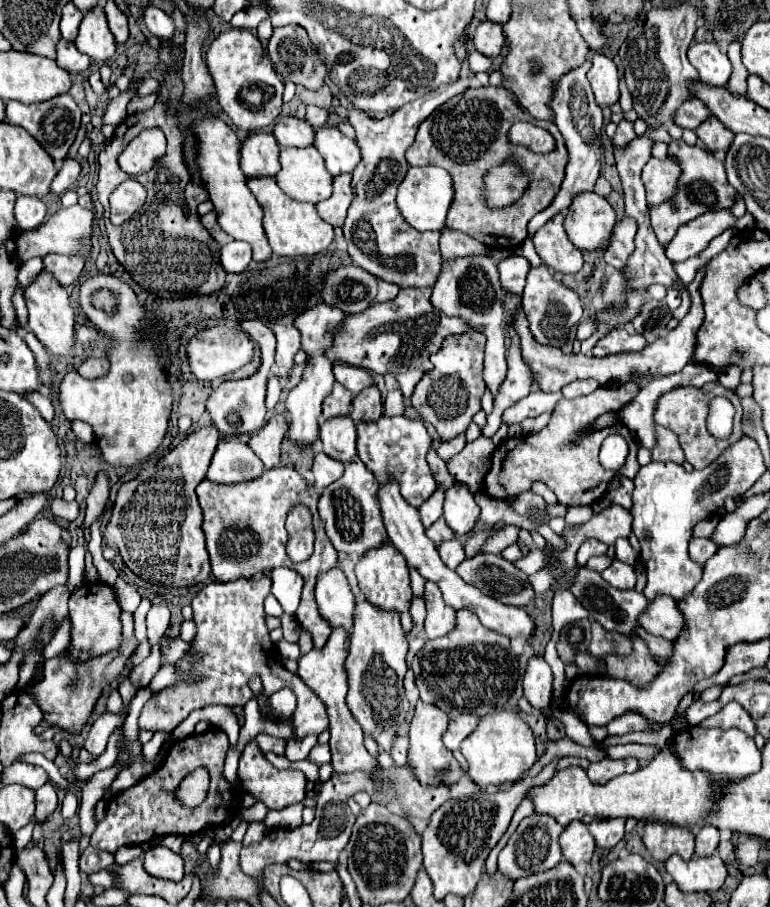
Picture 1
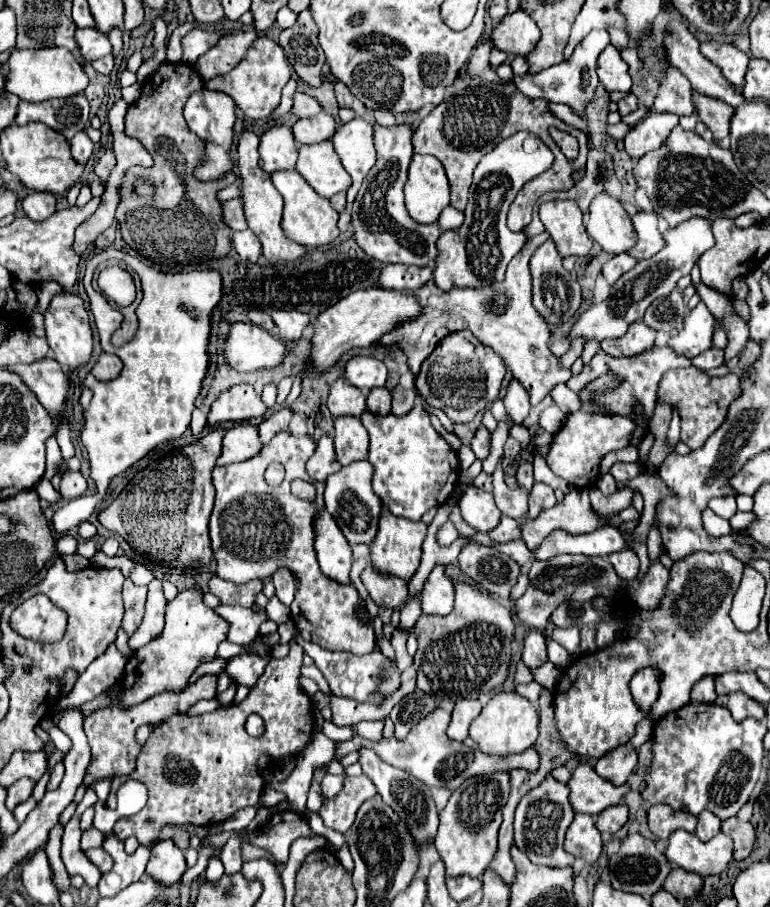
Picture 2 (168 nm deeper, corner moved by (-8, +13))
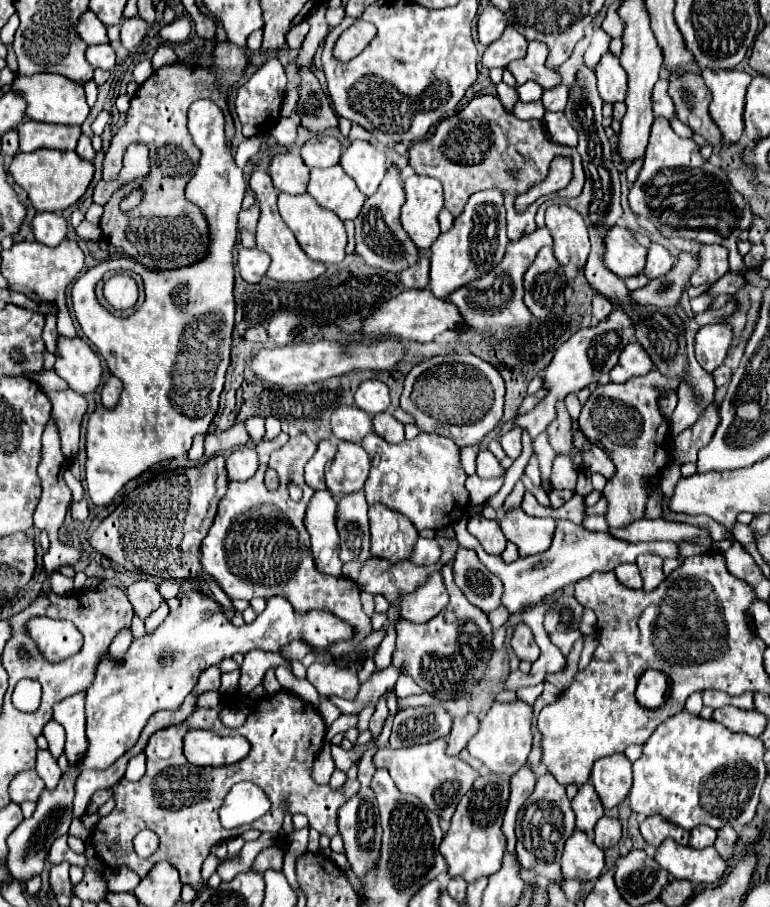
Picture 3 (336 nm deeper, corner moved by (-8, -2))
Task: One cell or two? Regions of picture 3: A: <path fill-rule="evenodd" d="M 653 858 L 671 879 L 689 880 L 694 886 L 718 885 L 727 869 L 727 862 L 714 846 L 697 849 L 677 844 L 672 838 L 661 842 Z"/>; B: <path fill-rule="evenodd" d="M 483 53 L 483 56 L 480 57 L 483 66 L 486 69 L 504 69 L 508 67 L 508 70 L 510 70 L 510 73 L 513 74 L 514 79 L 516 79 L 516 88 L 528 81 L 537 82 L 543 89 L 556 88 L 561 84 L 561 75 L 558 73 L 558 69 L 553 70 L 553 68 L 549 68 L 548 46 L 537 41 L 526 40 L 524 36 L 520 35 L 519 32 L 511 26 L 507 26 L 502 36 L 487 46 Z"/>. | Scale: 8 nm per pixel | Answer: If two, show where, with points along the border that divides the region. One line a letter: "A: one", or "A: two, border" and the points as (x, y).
A: one
B: two, border (529, 41), (525, 55), (514, 59), (506, 66)

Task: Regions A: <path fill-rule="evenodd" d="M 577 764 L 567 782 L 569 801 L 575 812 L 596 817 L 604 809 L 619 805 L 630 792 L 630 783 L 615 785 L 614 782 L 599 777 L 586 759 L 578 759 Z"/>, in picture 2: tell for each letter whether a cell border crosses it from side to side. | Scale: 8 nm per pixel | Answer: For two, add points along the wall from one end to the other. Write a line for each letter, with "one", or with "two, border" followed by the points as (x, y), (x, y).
A: one

